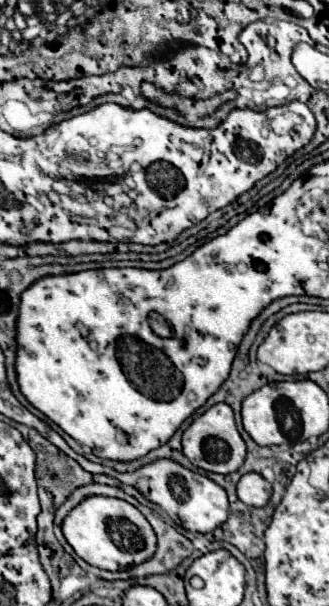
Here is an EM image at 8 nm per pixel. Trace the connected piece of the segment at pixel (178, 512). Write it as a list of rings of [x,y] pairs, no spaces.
[[[53,430],[53,440],[51,440],[59,450],[63,450],[69,458],[77,460],[87,472],[91,474],[107,474],[107,476],[113,476],[117,478],[119,482],[123,484],[129,484],[133,488],[137,488],[149,502],[155,502],[159,504],[175,524],[179,524],[181,528],[189,530],[189,532],[201,532],[201,534],[207,534],[207,532],[213,532],[215,528],[219,528],[225,520],[227,520],[227,512],[229,512],[229,500],[227,500],[227,492],[215,484],[213,480],[209,480],[207,476],[199,476],[187,468],[183,468],[181,464],[173,462],[173,460],[155,460],[135,472],[129,472],[129,474],[121,474],[113,468],[107,468],[107,466],[101,466],[101,464],[95,464],[95,462],[89,462],[87,458],[83,458],[81,454],[73,452],[69,448],[69,444]]]

